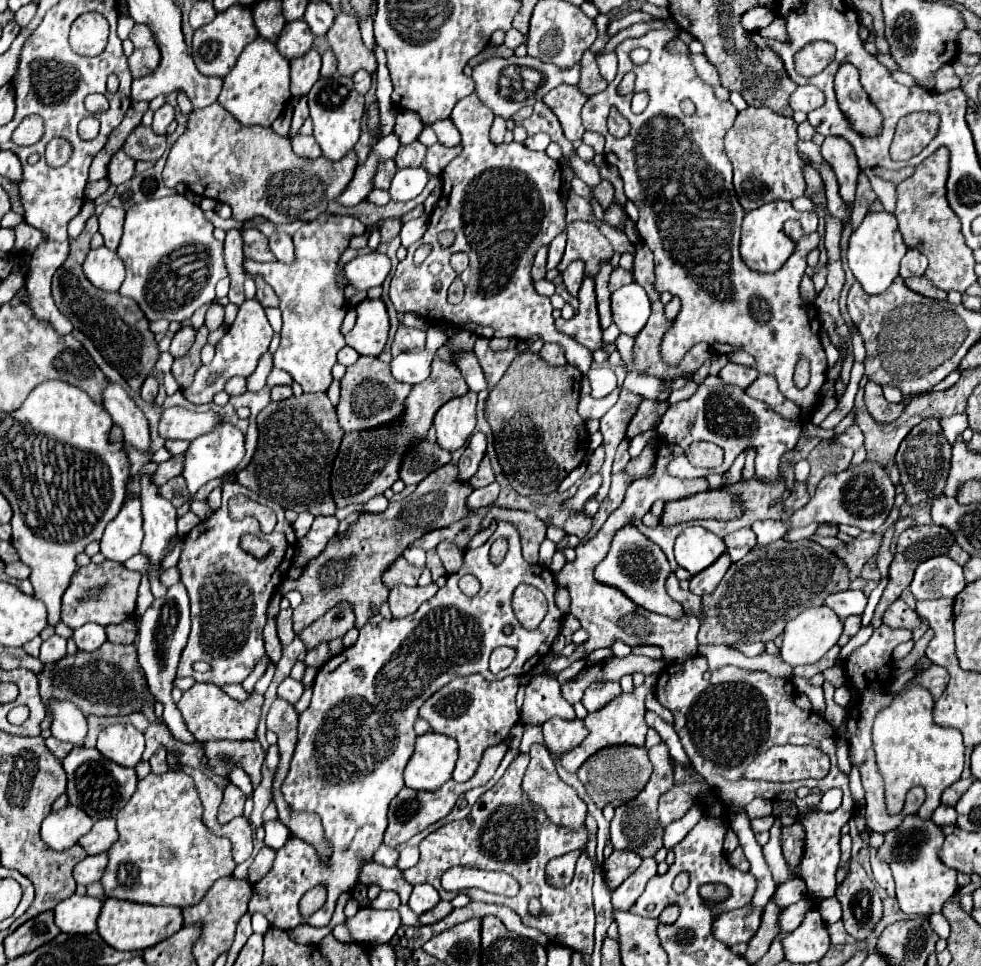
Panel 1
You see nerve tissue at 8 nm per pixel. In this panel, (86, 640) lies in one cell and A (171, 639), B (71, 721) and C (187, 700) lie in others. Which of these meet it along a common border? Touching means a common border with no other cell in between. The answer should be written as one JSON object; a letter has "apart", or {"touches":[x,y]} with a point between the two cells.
{"A":"apart","B":"apart","C":"apart"}

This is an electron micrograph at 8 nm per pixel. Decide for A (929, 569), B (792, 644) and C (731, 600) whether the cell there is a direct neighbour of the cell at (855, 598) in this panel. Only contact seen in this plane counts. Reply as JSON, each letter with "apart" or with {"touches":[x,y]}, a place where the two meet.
{"A":"apart","B":{"touches":[833,611]},"C":{"touches":[834,593]}}

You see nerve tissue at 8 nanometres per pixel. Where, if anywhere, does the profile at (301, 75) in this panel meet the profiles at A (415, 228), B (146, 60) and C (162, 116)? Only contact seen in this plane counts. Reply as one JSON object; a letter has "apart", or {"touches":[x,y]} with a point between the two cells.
{"A":"apart","B":"apart","C":"apart"}

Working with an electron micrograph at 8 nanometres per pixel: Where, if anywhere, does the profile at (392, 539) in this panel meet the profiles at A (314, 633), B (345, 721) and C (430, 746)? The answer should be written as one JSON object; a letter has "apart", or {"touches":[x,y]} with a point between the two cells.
{"A":{"touches":[330,609]},"B":{"touches":[368,617]},"C":"apart"}

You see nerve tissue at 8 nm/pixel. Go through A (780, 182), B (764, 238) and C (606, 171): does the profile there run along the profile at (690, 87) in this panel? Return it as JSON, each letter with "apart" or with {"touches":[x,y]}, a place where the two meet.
{"A":{"touches":[732,165]},"B":{"touches":[792,246]},"C":{"touches":[619,174]}}

